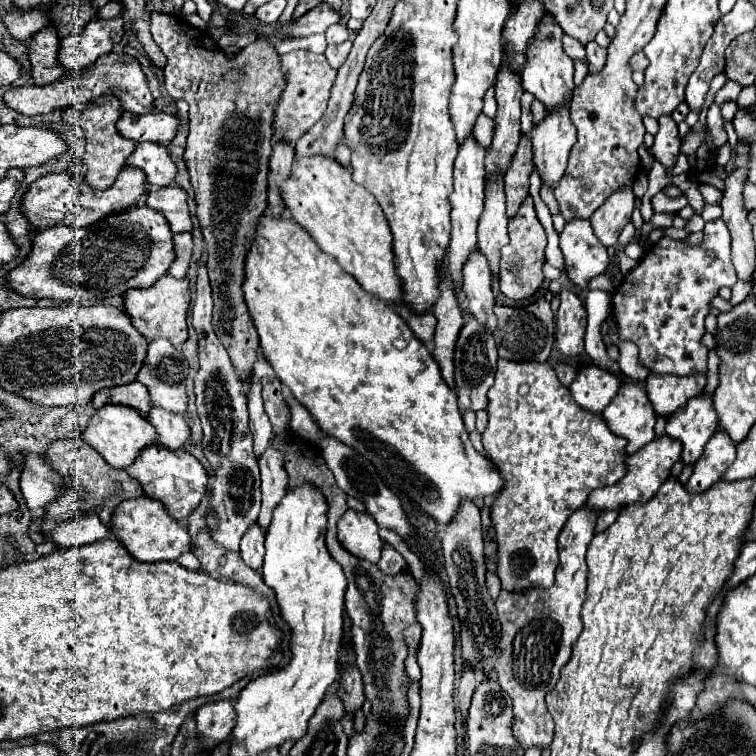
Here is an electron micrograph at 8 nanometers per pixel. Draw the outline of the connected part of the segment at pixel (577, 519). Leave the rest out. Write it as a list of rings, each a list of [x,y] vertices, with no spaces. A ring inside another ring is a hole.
[[[585,507],[569,517],[567,525],[559,533],[559,567],[551,589],[531,589],[523,593],[501,591],[495,601],[501,623],[501,653],[493,671],[497,673],[501,689],[505,689],[513,701],[513,733],[521,749],[545,749],[553,739],[553,717],[547,711],[545,695],[557,685],[559,671],[569,661],[571,647],[581,635],[581,605],[585,601],[587,587],[585,553],[593,539],[597,517],[599,513],[587,511]]]

